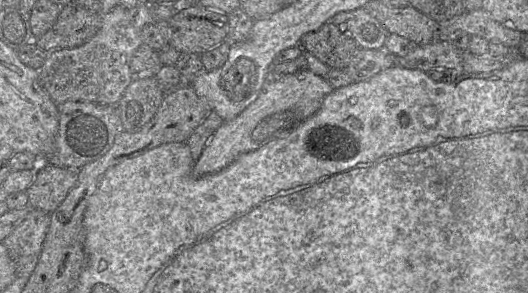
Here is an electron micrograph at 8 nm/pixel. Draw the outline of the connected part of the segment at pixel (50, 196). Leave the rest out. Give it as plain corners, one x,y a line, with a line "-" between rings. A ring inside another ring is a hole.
41,162
33,182
26,190
29,199
28,208
51,214
65,200
76,182
75,170

